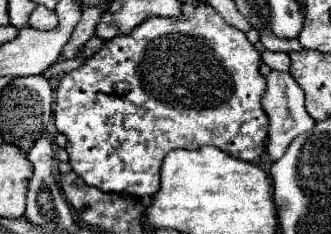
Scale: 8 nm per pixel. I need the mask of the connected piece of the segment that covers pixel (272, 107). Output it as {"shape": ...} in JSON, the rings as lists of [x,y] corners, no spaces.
{"shape":[[[271,71],[267,75],[267,91],[263,97],[263,109],[269,117],[269,143],[267,143],[267,151],[271,155],[273,161],[277,161],[289,147],[289,143],[309,131],[315,121],[313,117],[305,111],[305,99],[303,99],[303,89],[299,87],[299,83],[291,77],[291,73],[279,73],[279,71]]]}

